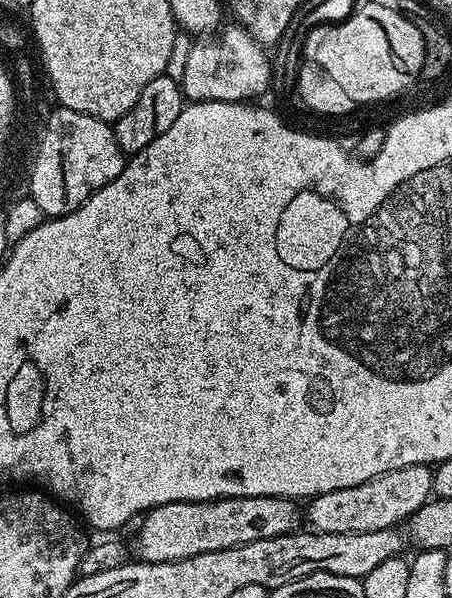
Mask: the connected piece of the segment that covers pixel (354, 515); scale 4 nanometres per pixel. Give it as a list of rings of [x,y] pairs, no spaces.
[[[412,464],[403,466],[399,470],[391,470],[363,482],[359,486],[351,486],[343,490],[324,492],[322,496],[314,496],[308,501],[309,509],[303,512],[304,519],[309,520],[308,527],[314,532],[330,532],[331,534],[363,534],[371,530],[397,528],[401,523],[408,521],[423,505],[429,503],[433,496],[433,468],[428,464]]]

